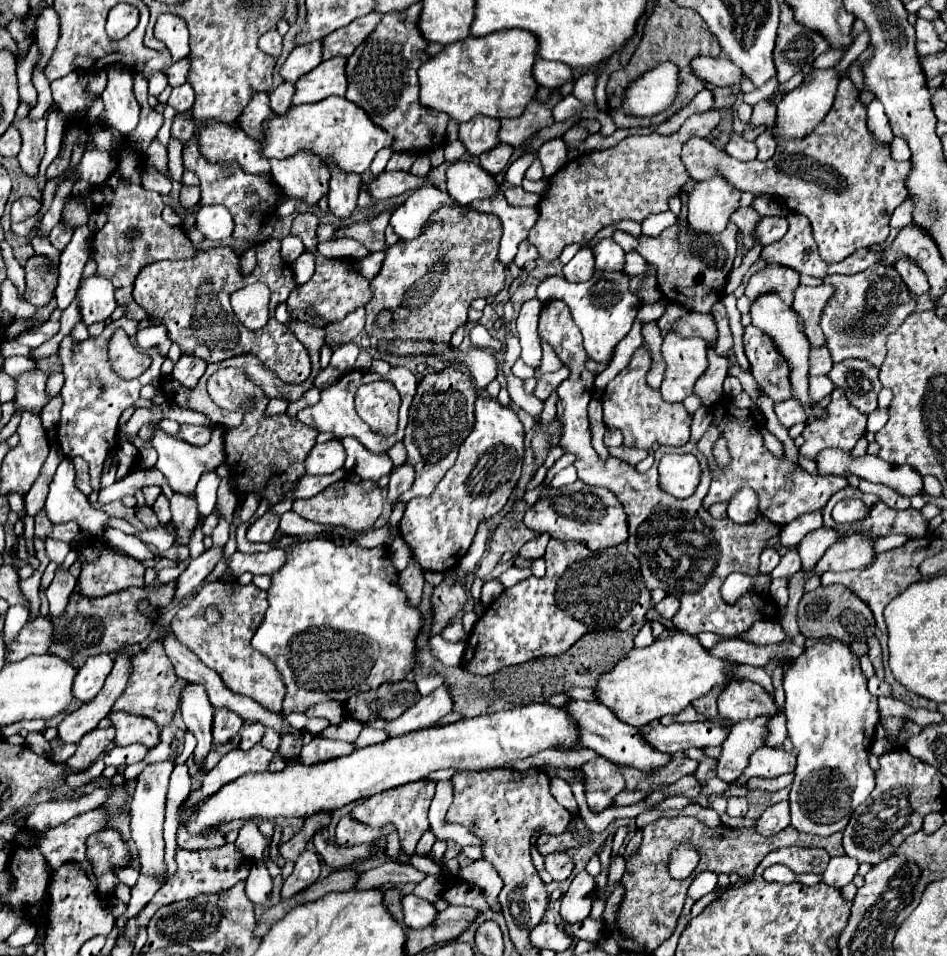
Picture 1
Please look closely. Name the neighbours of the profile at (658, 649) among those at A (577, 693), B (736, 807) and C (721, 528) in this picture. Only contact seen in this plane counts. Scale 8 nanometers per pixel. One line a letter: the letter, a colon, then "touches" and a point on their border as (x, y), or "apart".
A: touches (595, 695)
B: apart
C: touches (684, 631)

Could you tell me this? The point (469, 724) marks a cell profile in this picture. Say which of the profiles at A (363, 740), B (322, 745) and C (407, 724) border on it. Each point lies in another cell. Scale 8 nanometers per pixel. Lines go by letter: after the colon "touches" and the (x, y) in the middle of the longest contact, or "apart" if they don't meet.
A: touches (374, 743)
B: touches (325, 761)
C: touches (410, 731)

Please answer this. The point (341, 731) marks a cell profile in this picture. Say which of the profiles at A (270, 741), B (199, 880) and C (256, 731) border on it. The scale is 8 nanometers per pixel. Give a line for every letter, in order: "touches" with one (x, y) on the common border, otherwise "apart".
A: apart
B: apart
C: apart

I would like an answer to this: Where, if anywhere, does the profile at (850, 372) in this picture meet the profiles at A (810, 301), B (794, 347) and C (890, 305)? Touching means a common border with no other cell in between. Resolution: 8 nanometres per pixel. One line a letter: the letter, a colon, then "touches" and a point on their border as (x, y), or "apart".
A: apart
B: apart
C: touches (858, 358)

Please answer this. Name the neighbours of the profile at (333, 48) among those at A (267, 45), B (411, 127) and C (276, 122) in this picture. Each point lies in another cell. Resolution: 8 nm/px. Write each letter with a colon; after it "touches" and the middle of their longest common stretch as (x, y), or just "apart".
A: apart
B: touches (366, 37)
C: apart

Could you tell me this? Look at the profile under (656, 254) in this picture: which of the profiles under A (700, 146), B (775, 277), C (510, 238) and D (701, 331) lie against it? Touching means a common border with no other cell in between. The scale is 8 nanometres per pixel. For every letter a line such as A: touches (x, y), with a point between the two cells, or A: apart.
A: apart
B: apart
C: apart
D: touches (699, 311)

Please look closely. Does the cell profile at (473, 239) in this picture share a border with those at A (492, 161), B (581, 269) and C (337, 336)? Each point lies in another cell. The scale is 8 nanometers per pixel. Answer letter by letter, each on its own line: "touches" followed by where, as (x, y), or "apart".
A: apart
B: apart
C: touches (365, 319)

